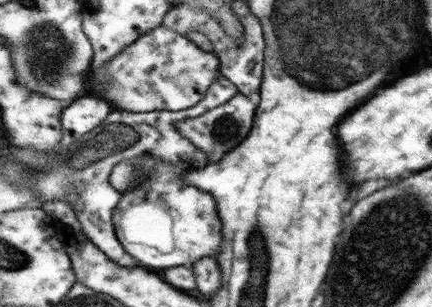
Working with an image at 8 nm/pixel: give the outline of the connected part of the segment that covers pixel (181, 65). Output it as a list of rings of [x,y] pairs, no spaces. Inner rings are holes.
[[[159,26],[144,35],[137,41],[127,45],[121,53],[111,57],[109,63],[89,73],[91,78],[91,94],[105,100],[113,100],[116,109],[127,110],[135,113],[153,110],[179,111],[192,108],[193,105],[204,99],[213,81],[220,75],[220,59],[212,52],[205,52],[197,43],[177,29],[169,26]]]

